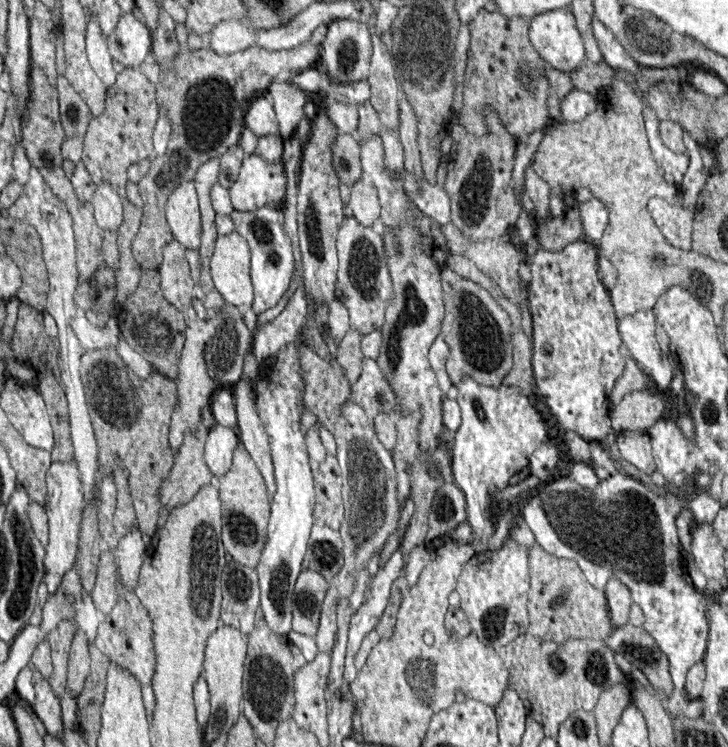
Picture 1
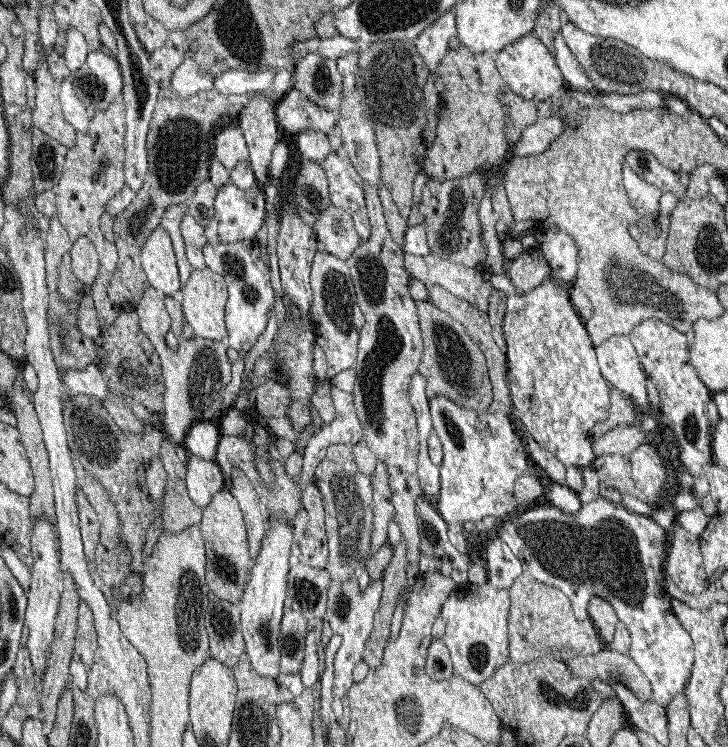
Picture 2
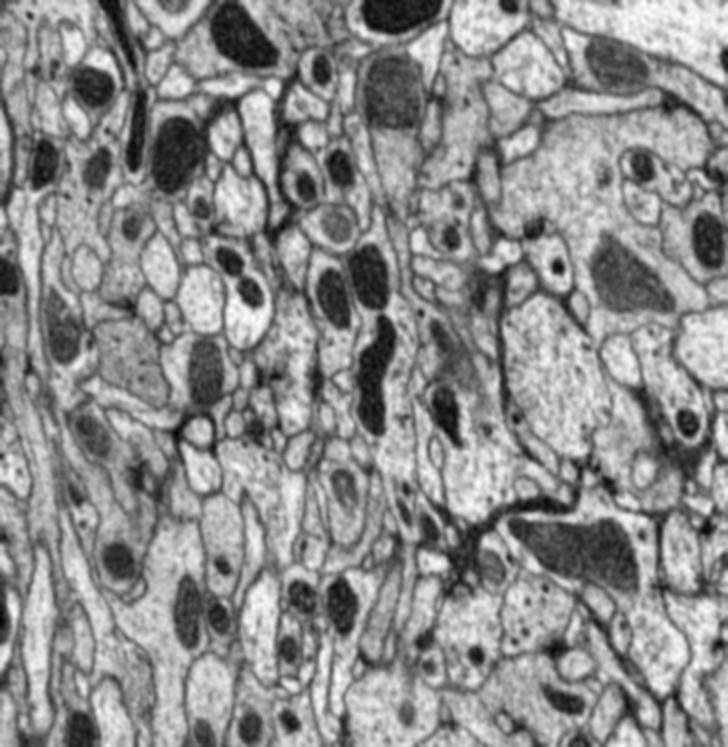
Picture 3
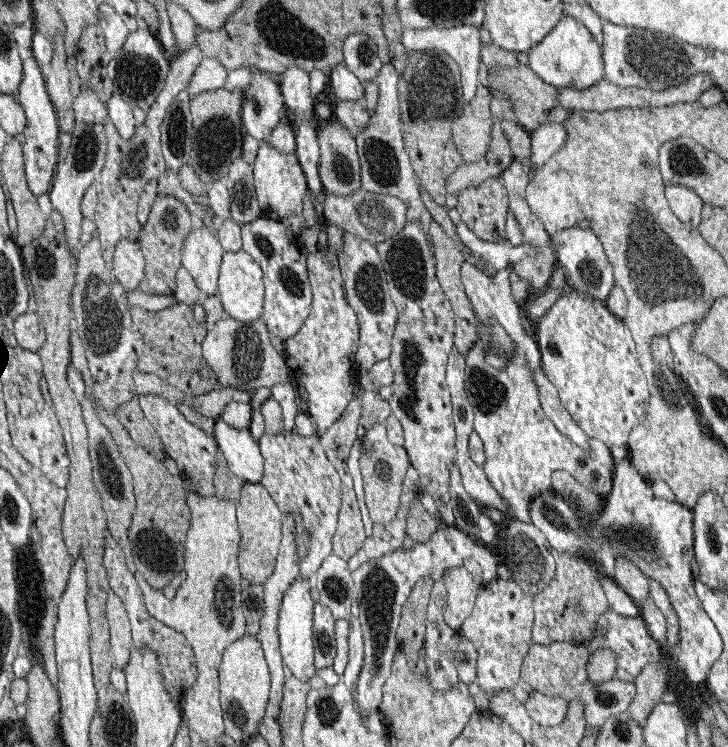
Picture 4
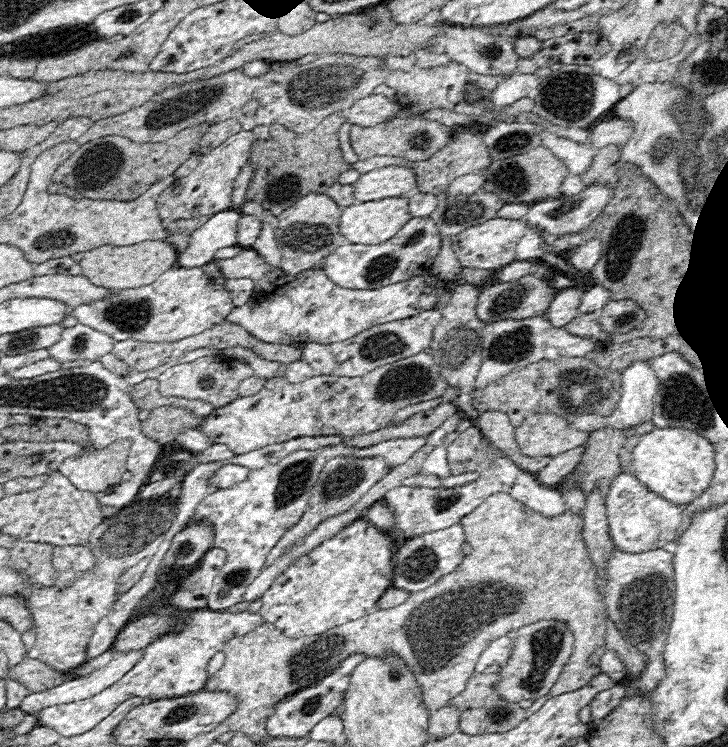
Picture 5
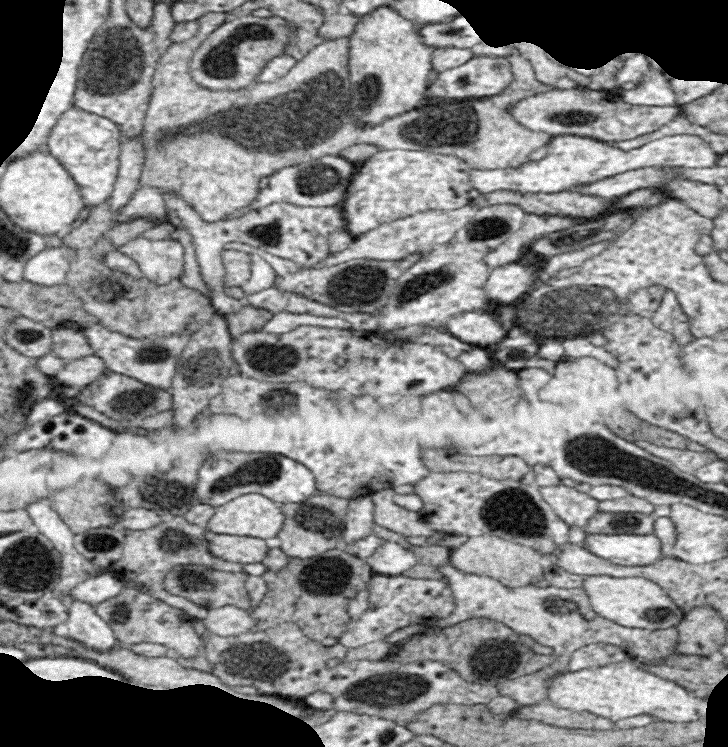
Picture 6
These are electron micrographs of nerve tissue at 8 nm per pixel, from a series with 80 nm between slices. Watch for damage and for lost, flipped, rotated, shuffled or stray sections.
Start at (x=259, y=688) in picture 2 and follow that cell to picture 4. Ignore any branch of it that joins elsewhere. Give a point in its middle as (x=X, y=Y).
(x=294, y=706)

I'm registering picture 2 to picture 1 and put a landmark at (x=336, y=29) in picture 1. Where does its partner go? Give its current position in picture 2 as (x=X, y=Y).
(x=307, y=66)

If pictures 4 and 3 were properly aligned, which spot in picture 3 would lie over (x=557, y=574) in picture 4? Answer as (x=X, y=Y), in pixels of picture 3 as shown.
(x=519, y=582)

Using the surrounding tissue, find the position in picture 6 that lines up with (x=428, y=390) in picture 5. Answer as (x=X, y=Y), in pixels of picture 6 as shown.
(x=247, y=338)

